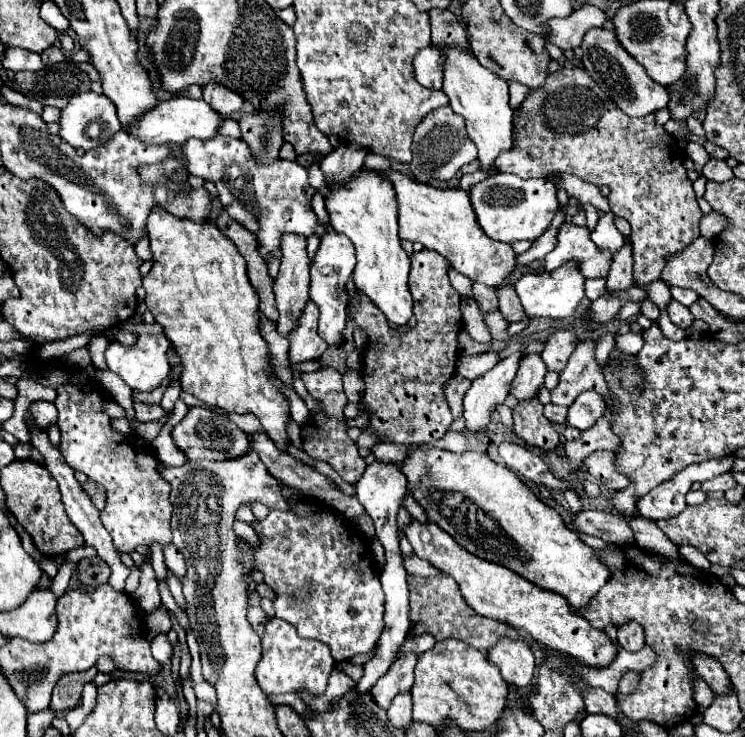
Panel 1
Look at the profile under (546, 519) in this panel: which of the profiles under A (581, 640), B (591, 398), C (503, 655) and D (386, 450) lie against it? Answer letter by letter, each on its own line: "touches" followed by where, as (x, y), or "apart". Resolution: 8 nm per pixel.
A: touches (502, 565)
B: apart
C: apart
D: touches (407, 456)

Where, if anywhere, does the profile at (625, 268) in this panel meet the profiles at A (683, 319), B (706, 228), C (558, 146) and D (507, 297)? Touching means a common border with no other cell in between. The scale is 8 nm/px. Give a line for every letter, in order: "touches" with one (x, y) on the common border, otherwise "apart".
A: apart
B: apart
C: touches (632, 261)
D: apart

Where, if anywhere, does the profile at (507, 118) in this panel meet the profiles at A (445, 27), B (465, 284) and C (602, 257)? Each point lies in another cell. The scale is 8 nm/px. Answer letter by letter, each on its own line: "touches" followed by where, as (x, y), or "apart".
A: touches (460, 48)
B: apart
C: apart

